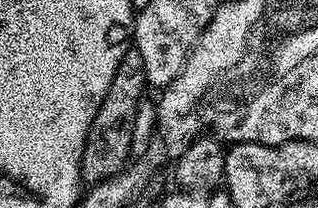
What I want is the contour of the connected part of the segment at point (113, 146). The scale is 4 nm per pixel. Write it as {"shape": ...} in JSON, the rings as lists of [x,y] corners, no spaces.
{"shape":[[[128,49],[121,65],[117,65],[117,73],[113,73],[109,93],[105,93],[105,101],[101,101],[101,109],[97,109],[97,117],[93,117],[93,125],[89,129],[89,137],[81,157],[84,184],[102,183],[118,175],[128,166],[133,137],[133,117],[137,117],[137,105],[140,99],[144,98],[143,87],[147,86],[148,81],[143,76],[143,63],[139,60],[138,51]]]}

